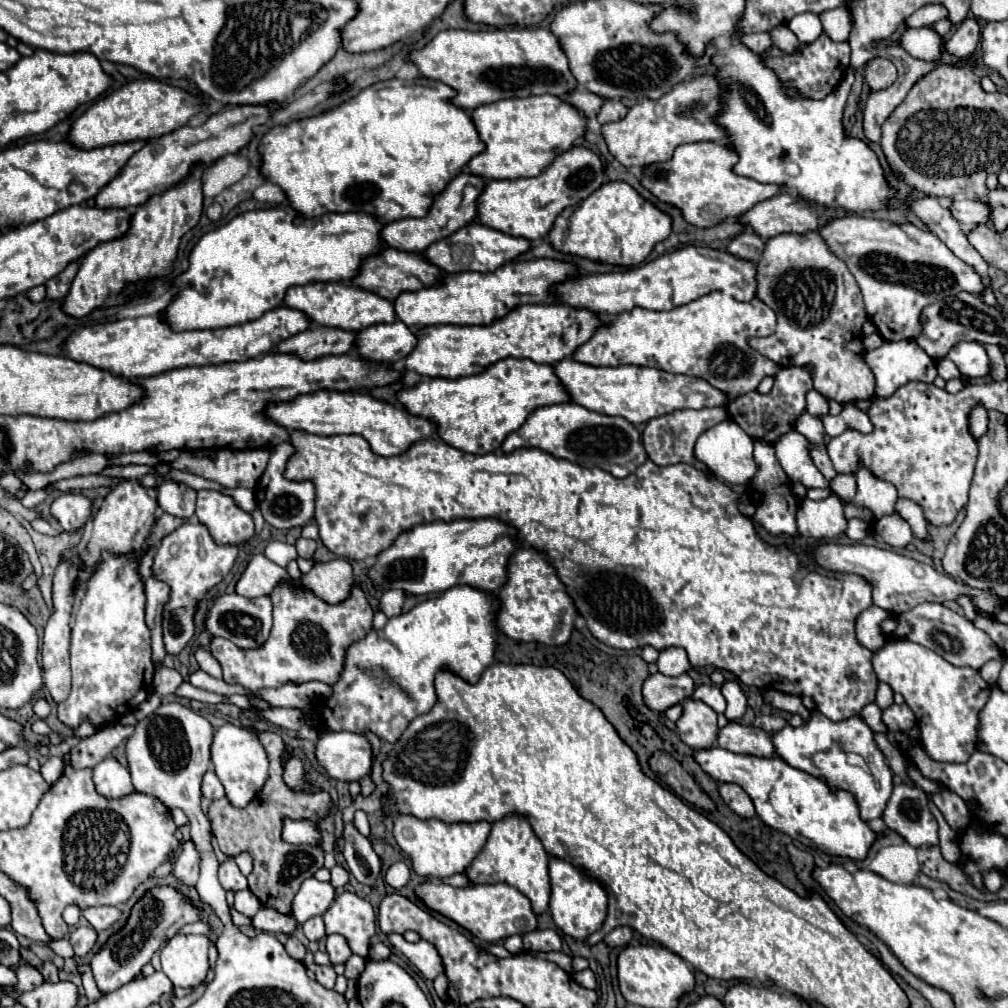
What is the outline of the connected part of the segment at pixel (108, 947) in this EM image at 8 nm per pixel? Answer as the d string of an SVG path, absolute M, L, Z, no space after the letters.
M155 886L147 890L131 908L131 914L125 922L125 926L111 934L109 940L103 944L103 948L91 958L91 970L97 982L97 988L101 992L117 990L119 986L133 980L141 968L151 962L151 956L155 950L163 946L171 936L175 936L185 924L199 922L201 914L193 902L189 902L181 892L177 892L171 886Z

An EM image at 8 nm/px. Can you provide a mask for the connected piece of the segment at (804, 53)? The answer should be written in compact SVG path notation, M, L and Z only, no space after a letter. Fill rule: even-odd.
M821 34L815 42L807 44L803 50L781 56L781 58L767 56L763 58L763 64L777 74L783 90L793 90L797 96L807 98L807 100L823 100L835 90L833 80L841 80L843 70L847 70L849 66L849 58L851 58L849 42L835 42L829 36ZM829 82L831 82L831 88L829 88Z

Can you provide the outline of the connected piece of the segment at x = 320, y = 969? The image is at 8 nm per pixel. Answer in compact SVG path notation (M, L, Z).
M307 952L307 956L305 956L303 964L305 964L311 972L315 972L315 978L317 978L317 982L319 982L319 984L323 984L325 988L333 988L335 978L337 978L337 974L335 974L333 966L319 966L319 964L315 964L315 962L313 962L313 954L311 954L311 952Z

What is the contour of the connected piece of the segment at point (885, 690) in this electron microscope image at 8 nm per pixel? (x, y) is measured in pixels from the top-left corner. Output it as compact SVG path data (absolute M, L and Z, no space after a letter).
M881 682L879 684L879 690L877 690L877 706L881 708L881 710L885 710L887 706L891 706L893 704L893 692L891 692L891 688L889 688L889 684L885 684L885 682Z

